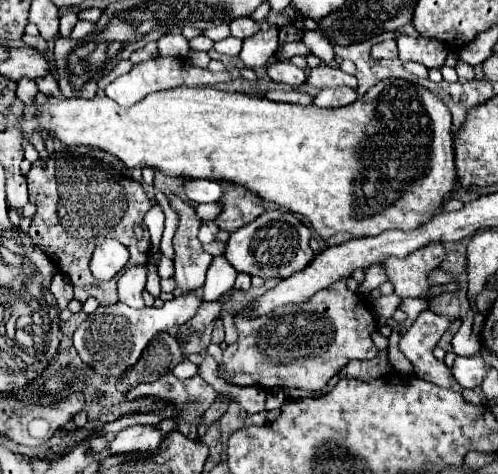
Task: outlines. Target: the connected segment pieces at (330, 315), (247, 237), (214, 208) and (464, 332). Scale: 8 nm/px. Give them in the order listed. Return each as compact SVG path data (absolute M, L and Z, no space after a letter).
M345 280L317 292L307 304L287 304L255 320L239 312L235 314L235 326L239 340L223 350L219 374L237 386L321 390L351 360L377 356L371 340L371 332L377 328L375 318L369 306L347 290Z
M273 208L231 234L225 246L225 258L237 272L245 272L249 276L287 278L303 270L315 258L313 250L309 248L309 240L311 230L301 222L297 214L283 208Z
M199 204L195 206L195 214L199 218L199 222L207 222L207 220L215 220L221 212L219 204Z
M471 307L467 317L462 320L462 325L452 339L453 351L459 356L477 354L482 347L479 338L473 333L473 316L478 312L476 307Z

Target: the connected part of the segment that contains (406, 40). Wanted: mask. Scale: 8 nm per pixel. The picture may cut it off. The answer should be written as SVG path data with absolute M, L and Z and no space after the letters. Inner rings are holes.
M399 34L397 44L399 44L399 60L403 62L413 60L425 64L427 68L441 68L447 58L447 48L439 40Z

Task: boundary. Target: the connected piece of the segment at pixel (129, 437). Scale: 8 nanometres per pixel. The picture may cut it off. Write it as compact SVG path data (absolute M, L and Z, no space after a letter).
M129 426L125 430L121 430L115 440L111 440L109 444L109 452L111 454L119 454L119 452L153 452L159 448L163 440L163 434L157 426Z

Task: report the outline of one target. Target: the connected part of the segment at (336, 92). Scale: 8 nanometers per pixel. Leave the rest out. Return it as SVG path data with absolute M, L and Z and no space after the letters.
M325 88L315 96L313 104L319 108L339 108L353 104L355 100L357 100L357 92L353 88Z

